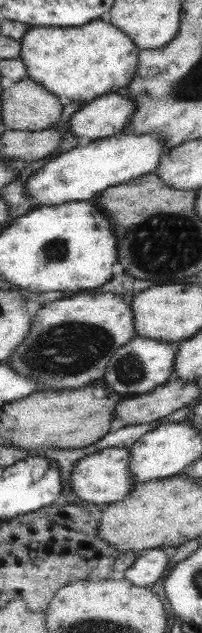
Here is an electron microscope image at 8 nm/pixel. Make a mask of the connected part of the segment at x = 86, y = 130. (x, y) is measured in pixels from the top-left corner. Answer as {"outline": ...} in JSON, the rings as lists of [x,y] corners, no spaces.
{"outline":[[[124,92],[107,93],[84,103],[68,119],[70,134],[81,144],[120,134],[136,109],[134,97]]]}

